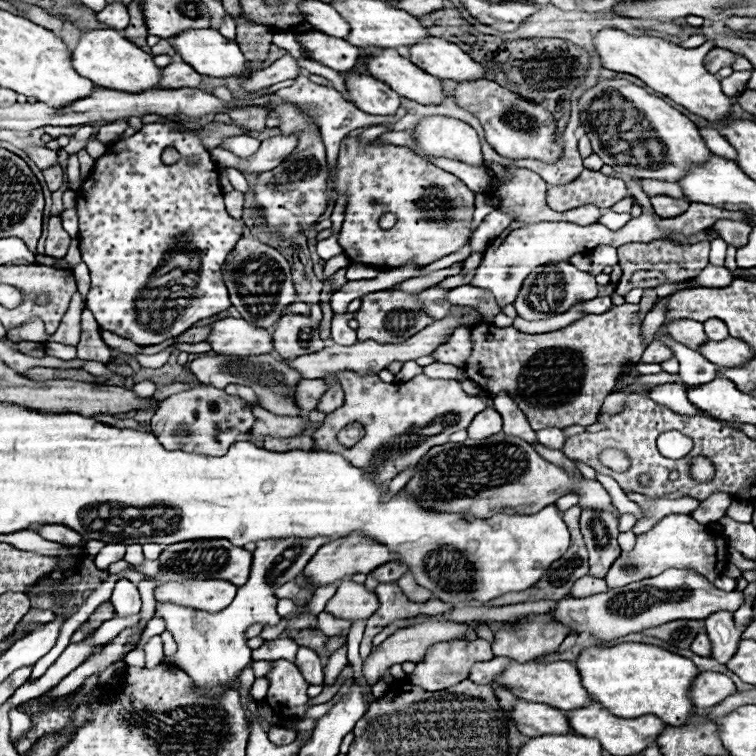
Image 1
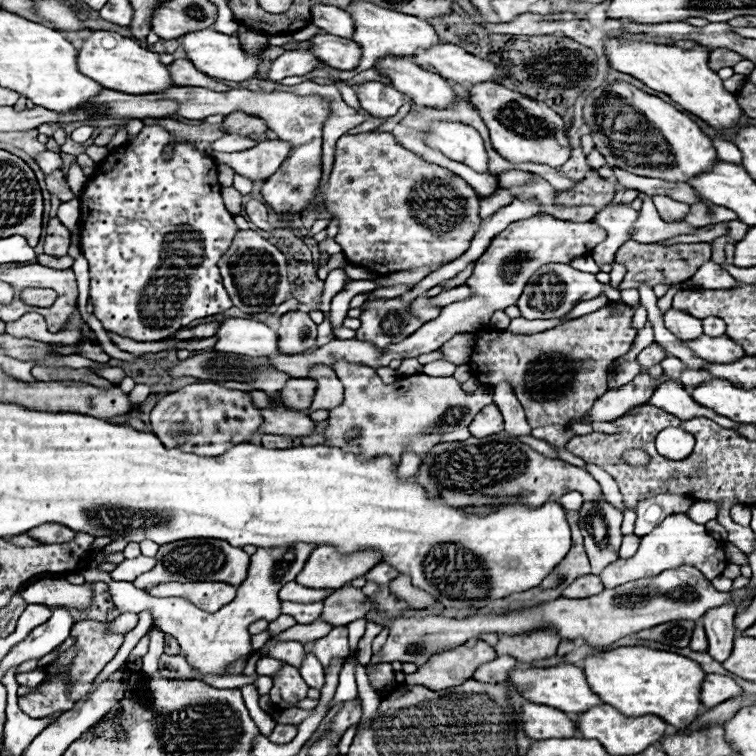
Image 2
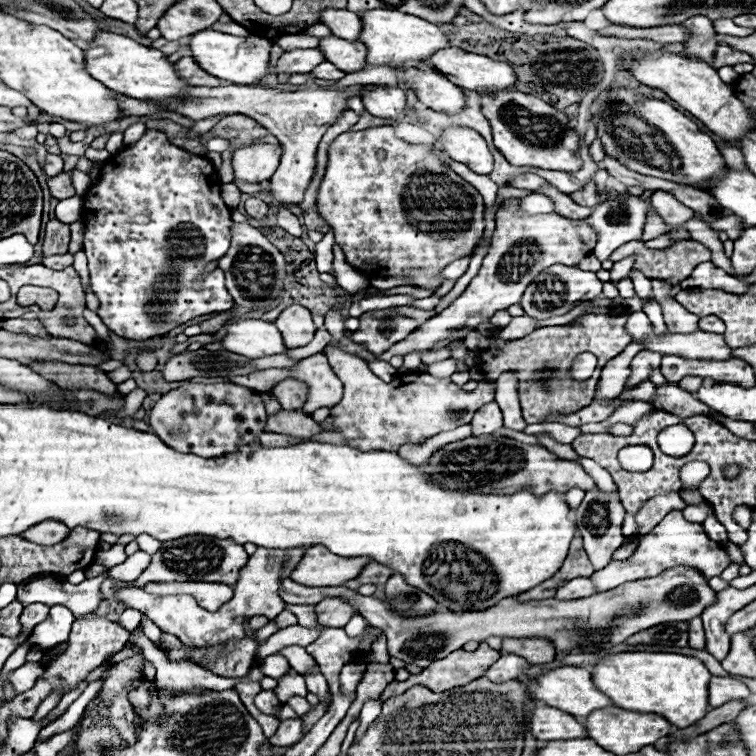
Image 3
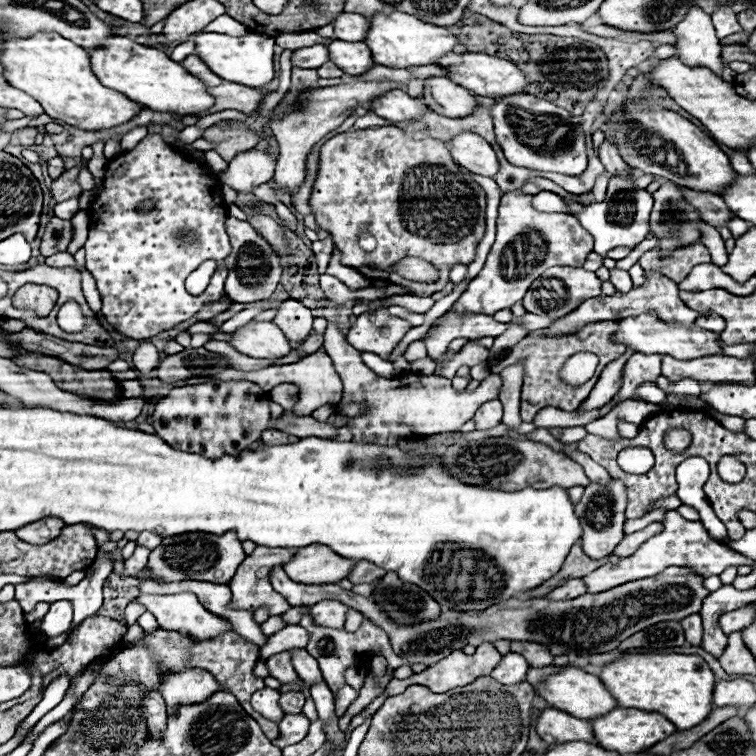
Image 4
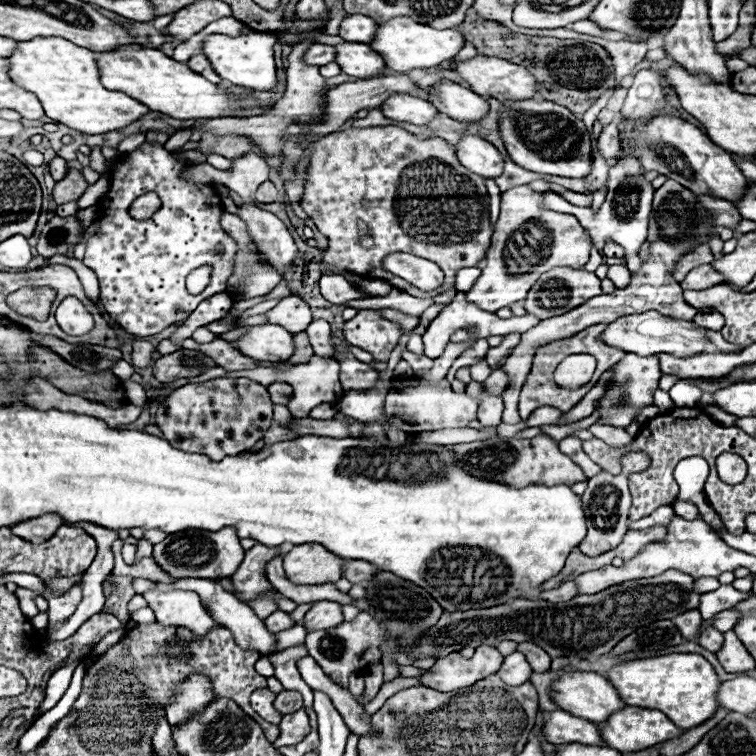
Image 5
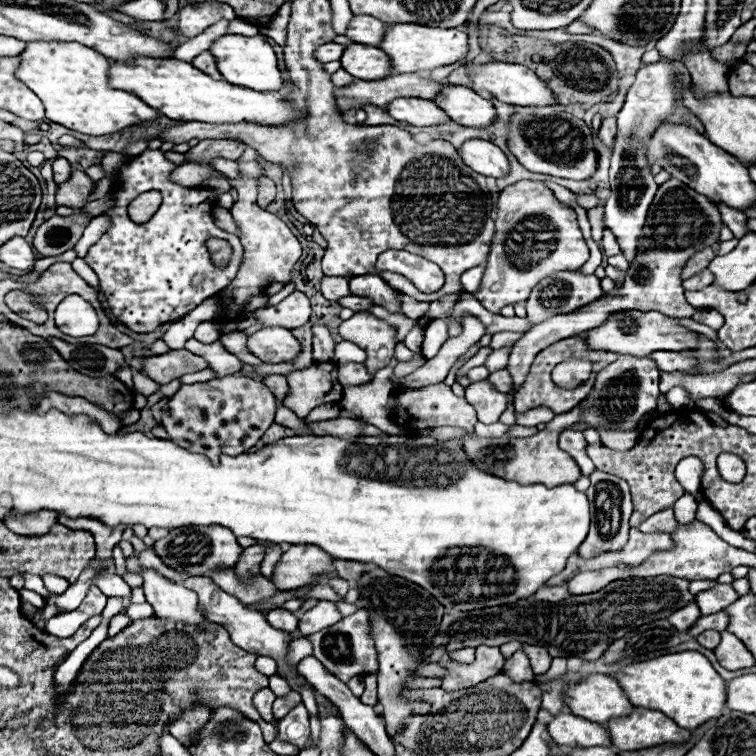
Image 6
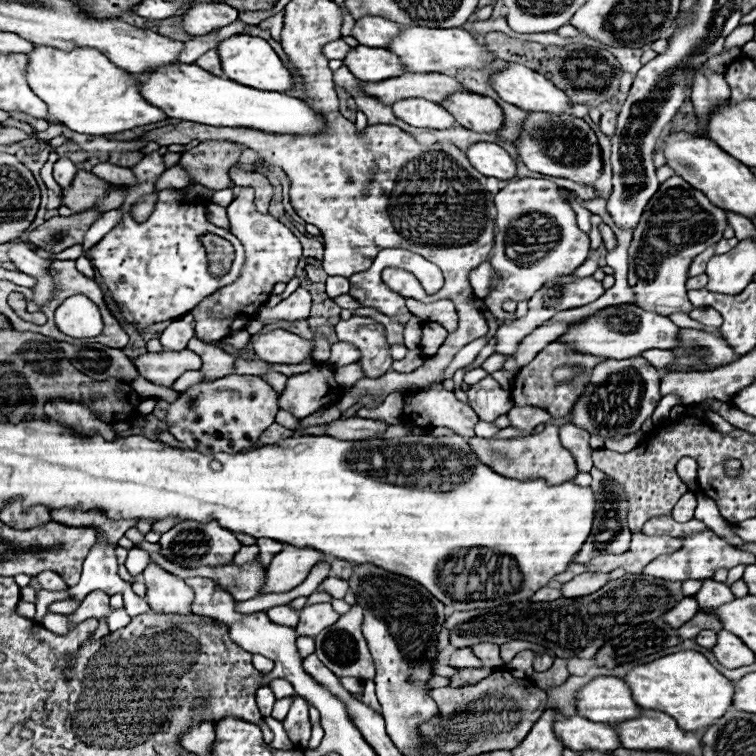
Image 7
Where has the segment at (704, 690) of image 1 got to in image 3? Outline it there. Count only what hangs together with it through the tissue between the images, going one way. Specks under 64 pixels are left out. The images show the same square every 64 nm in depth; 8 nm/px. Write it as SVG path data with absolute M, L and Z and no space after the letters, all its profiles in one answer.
M712 676L708 684L708 704L712 708L722 706L728 700L740 700L740 698L750 698L750 690L740 680Z

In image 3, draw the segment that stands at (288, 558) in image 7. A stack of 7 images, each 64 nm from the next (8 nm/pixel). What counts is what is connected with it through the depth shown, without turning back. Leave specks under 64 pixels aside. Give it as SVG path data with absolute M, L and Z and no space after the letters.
M312 546L290 578L304 586L342 586L358 578L370 562L372 558L340 558L326 546Z

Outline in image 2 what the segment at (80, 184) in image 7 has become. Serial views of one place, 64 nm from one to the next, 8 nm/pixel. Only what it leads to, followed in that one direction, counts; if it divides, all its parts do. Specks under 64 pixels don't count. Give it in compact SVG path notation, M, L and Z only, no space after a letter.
M56 170L56 172L48 174L48 176L46 176L46 186L48 186L48 192L50 192L50 194L56 194L62 202L68 202L68 200L76 198L76 196L70 192L70 188L68 188L62 170Z

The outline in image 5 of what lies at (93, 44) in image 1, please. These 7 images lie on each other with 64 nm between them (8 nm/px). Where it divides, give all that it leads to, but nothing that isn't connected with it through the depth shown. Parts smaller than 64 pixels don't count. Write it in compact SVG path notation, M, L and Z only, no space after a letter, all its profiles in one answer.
M140 44L120 46L110 52L100 52L96 56L96 62L100 66L100 80L104 88L124 92L130 98L148 106L152 112L168 114L178 120L220 118L220 116L226 116L228 112L252 110L258 106L256 96L236 100L234 96L220 92L218 86L208 82L204 76L192 72L186 64L168 58L162 50L156 50L156 48L144 48Z

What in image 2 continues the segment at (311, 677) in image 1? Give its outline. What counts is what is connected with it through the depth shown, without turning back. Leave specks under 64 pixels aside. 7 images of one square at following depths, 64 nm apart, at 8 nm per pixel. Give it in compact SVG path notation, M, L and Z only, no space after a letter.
M312 652L304 654L302 666L300 666L300 674L306 680L308 686L312 688L322 688L324 686L324 672L322 672L322 664L318 662L318 658Z

